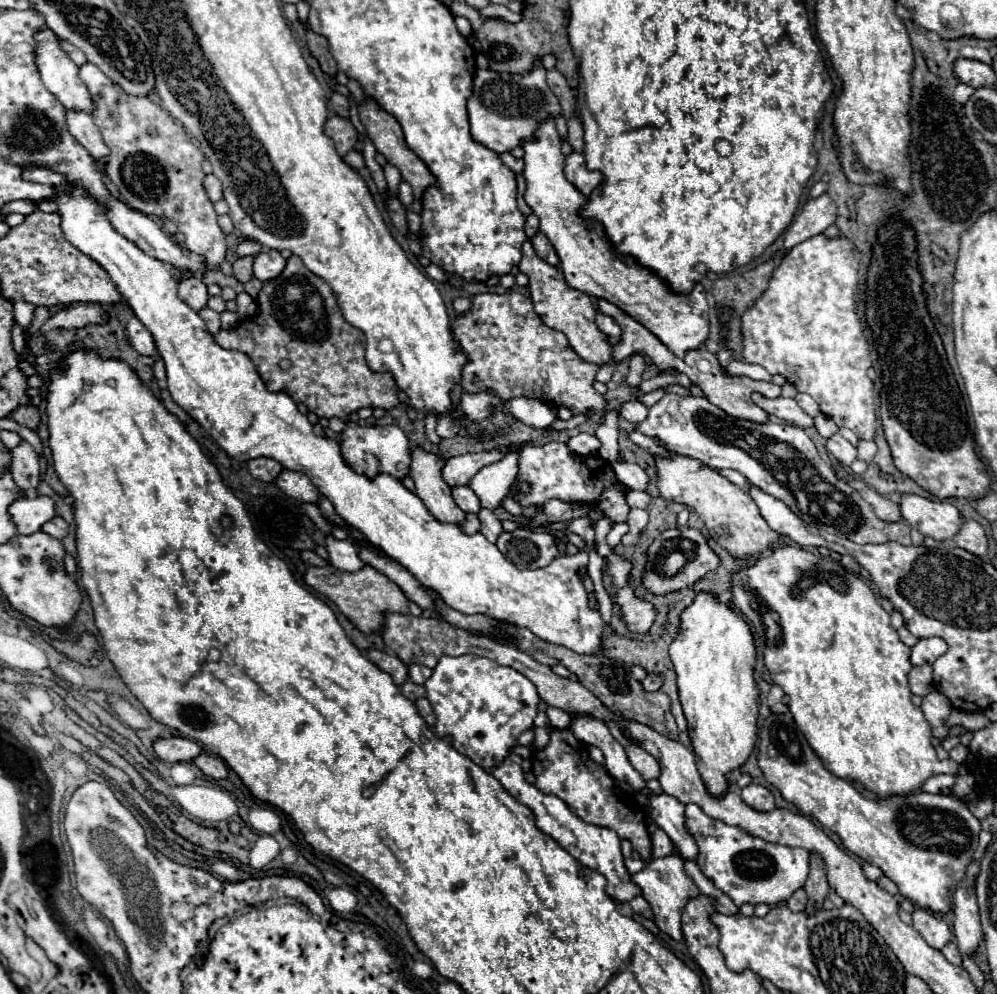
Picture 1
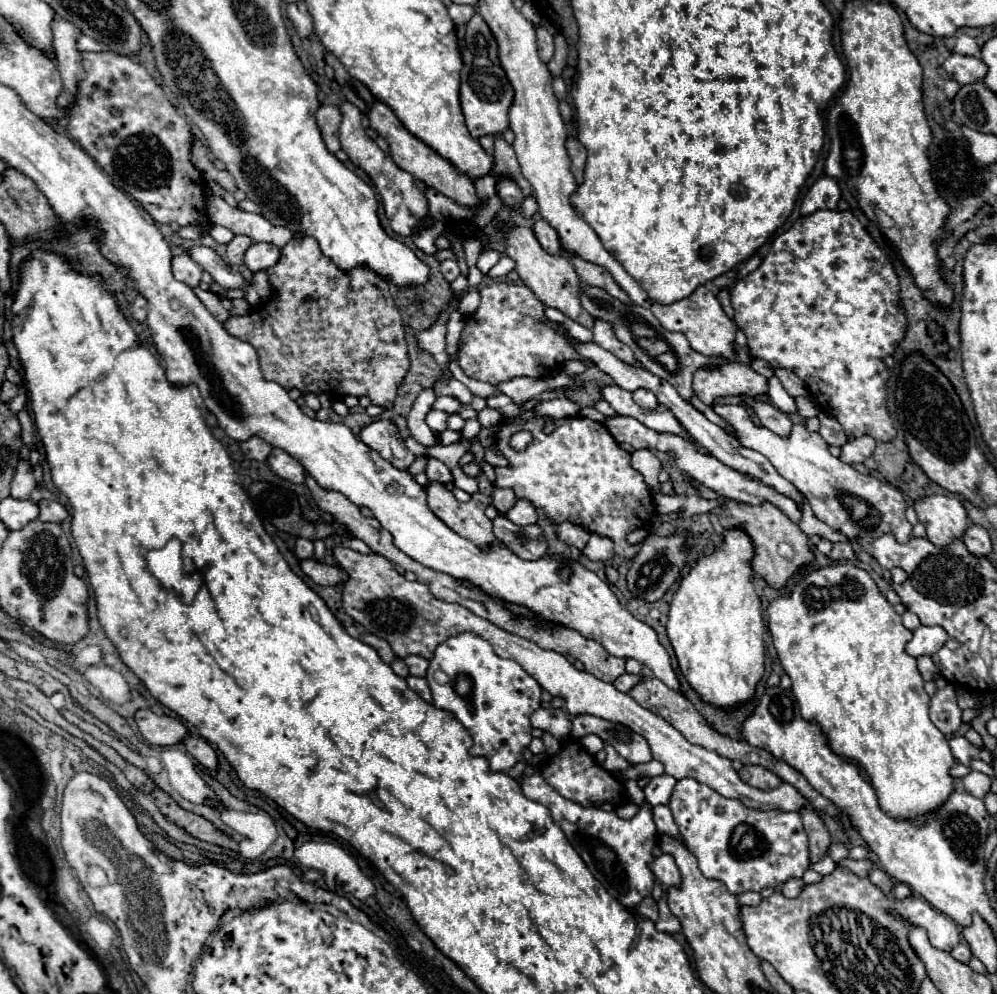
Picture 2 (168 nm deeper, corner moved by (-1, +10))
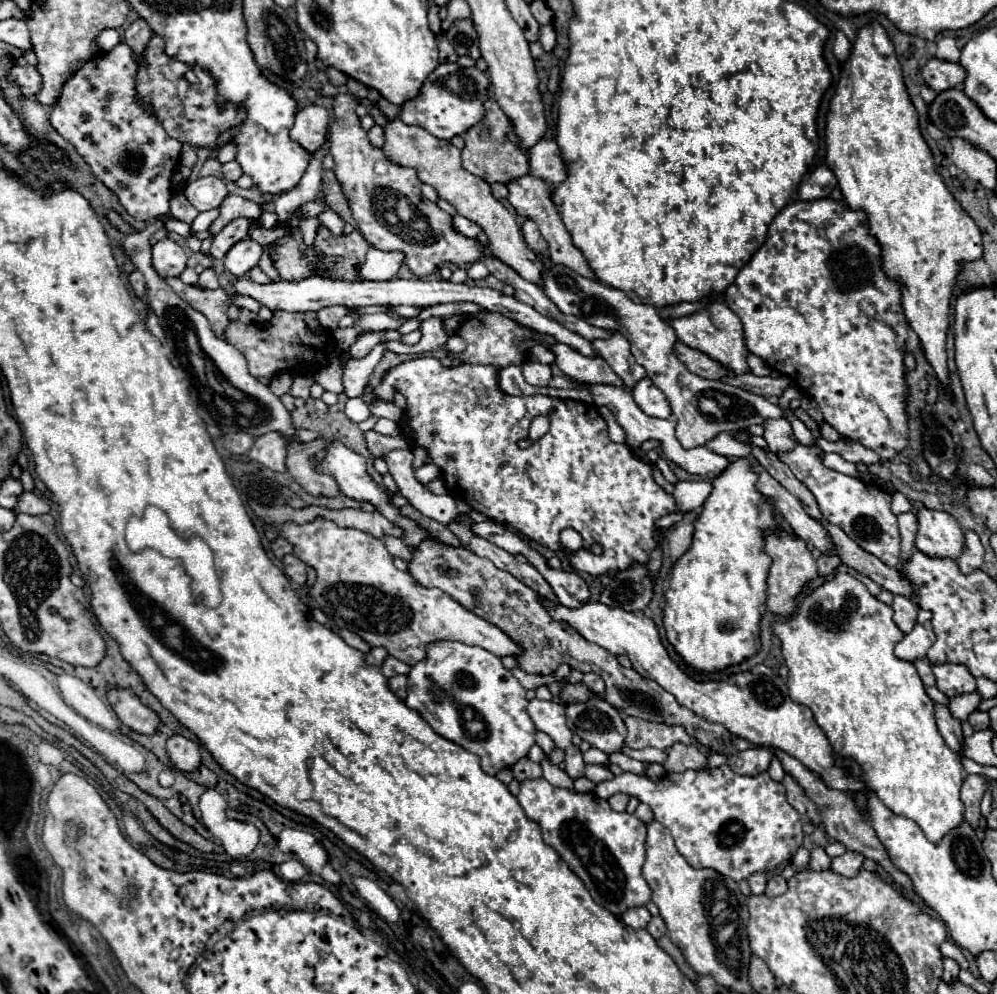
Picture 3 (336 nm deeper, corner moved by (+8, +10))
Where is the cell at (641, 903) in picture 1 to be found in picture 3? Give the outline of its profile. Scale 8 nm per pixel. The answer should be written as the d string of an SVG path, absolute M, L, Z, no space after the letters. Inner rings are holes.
M633 907L621 915L621 921L633 929L645 929L651 921L651 913L647 911L647 907Z

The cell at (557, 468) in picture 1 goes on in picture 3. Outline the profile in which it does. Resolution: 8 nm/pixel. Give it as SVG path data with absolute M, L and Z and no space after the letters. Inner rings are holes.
M425 355L385 371L381 385L375 387L373 393L383 401L393 401L393 387L399 389L407 401L399 427L415 431L409 443L427 451L431 461L441 469L443 483L453 499L469 503L471 509L487 515L491 521L505 523L521 531L525 539L541 543L551 551L565 551L561 549L559 533L567 527L575 529L583 537L583 545L577 551L565 551L567 561L575 571L585 571L593 577L607 571L629 569L633 563L647 563L651 551L657 547L657 533L661 539L665 533L657 529L657 519L675 511L675 499L655 483L653 467L641 461L625 443L613 443L609 439L607 423L597 405L541 393L513 397L503 393L497 381L499 369L493 365L459 363L457 367L443 367L437 357ZM537 415L547 415L551 429L527 449L521 449L517 441L527 437L529 425ZM591 545L601 545L603 553L591 553Z

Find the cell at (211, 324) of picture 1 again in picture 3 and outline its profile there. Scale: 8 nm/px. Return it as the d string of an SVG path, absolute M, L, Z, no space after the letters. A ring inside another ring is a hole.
M165 277L165 283L193 309L203 313L207 321L211 323L211 329L217 337L223 337L225 327L229 325L227 319L227 309L231 305L231 297L225 289L203 289L195 285L185 285L179 277Z

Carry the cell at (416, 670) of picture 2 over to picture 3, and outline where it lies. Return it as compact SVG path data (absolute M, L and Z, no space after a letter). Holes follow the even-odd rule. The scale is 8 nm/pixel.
M387 657L385 661L383 661L383 665L381 665L381 673L387 677L387 679L391 679L391 677L395 677L395 675L399 675L399 673L407 673L409 671L409 667L407 665L403 665L403 661L399 661L399 659L395 659L395 657Z

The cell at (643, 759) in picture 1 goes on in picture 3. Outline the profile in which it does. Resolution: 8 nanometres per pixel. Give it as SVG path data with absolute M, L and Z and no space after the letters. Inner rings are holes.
M593 695L587 701L575 701L567 705L569 729L585 739L591 747L603 753L613 753L623 747L627 729L619 709L609 705L603 697Z

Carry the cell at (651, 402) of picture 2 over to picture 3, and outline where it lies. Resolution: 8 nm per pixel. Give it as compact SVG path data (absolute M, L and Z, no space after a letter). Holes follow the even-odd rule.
M641 379L635 389L631 391L635 397L635 403L653 417L671 417L671 407L665 397L665 393L651 381L651 379Z

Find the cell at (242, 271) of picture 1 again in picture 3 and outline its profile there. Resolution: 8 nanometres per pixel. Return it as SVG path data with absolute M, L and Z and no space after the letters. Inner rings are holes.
M239 217L239 219L233 219L229 221L215 237L213 237L213 243L211 243L211 255L215 259L223 259L225 253L237 243L237 241L243 241L247 237L247 231L249 231L249 225L256 224L258 227L262 227L261 220L258 219L245 219L245 217Z

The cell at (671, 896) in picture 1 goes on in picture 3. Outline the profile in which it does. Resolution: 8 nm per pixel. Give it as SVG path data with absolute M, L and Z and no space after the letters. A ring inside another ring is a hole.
M653 917L651 923L649 923L649 927L647 927L647 931L651 933L651 937L653 937L655 941L659 941L659 939L667 933L667 927L665 927L665 923L663 923L661 917Z

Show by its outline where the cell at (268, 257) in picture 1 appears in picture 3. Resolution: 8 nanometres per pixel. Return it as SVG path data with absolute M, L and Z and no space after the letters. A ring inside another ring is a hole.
M245 239L245 241L239 241L235 243L227 255L223 257L223 263L225 263L225 269L235 275L235 277L243 277L249 269L253 269L259 259L263 255L263 247L257 243L257 241L251 241L251 239Z

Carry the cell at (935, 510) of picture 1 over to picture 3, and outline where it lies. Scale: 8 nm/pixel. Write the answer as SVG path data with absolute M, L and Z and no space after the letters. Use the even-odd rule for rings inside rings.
M921 509L917 513L917 519L919 519L919 531L915 535L917 551L935 559L947 557L957 561L965 543L961 525L949 513L933 509Z

